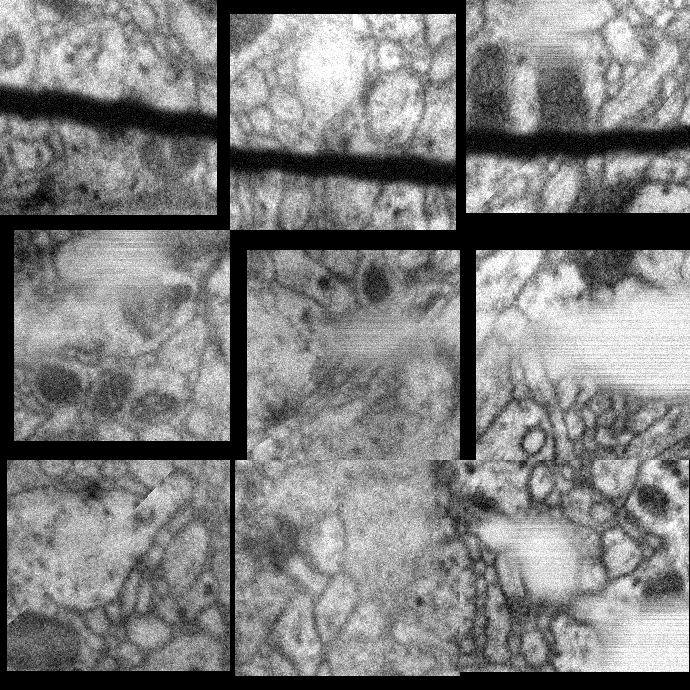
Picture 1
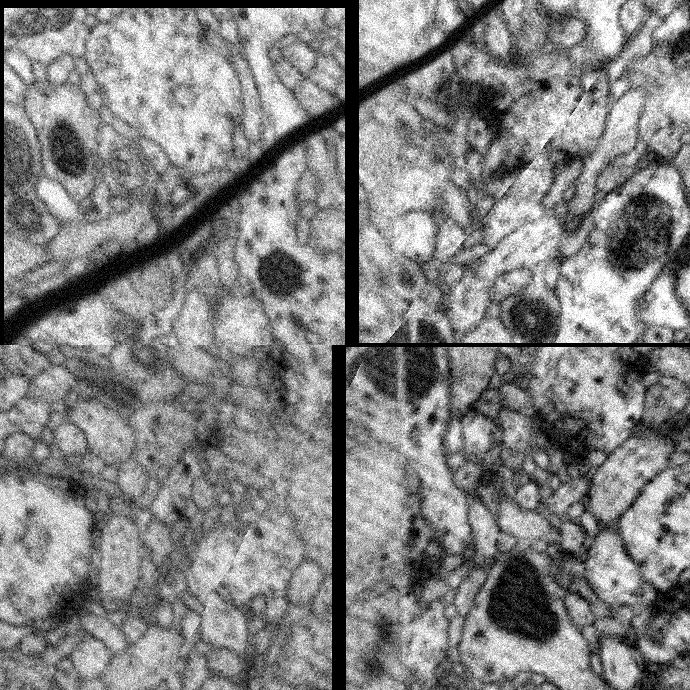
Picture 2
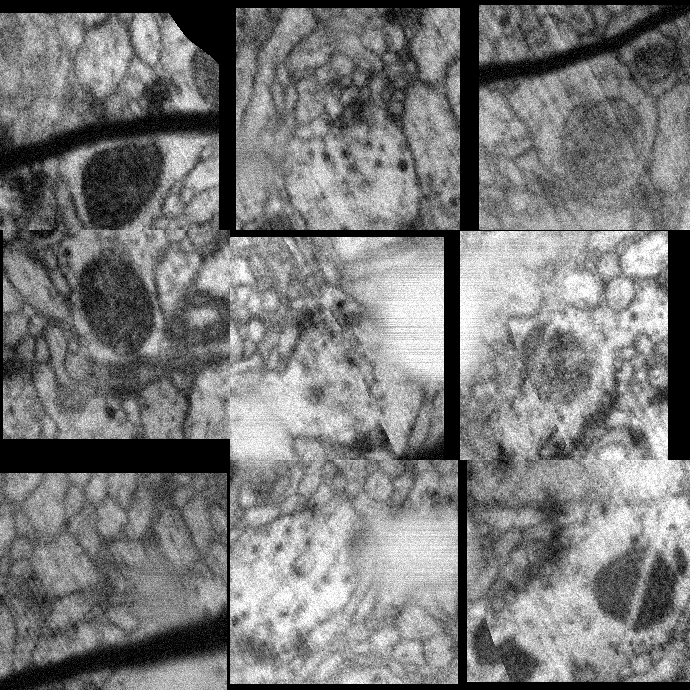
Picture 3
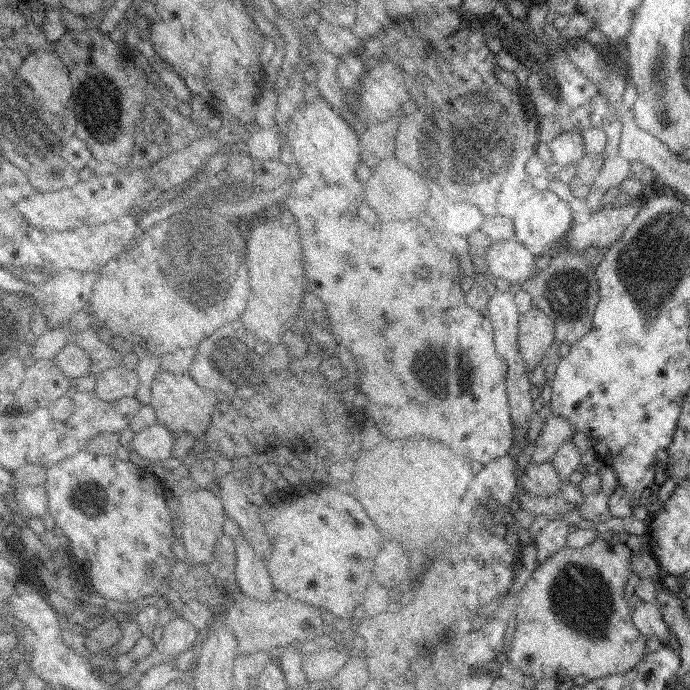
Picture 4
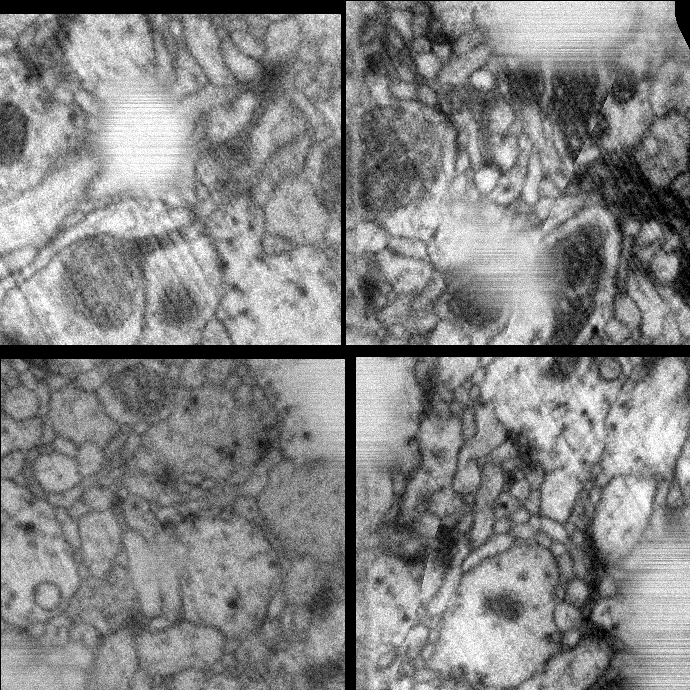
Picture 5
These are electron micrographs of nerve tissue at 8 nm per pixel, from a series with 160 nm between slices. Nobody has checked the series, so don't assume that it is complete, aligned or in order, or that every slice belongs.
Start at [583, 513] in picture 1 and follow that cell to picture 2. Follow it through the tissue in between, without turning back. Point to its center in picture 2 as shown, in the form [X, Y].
[535, 526]

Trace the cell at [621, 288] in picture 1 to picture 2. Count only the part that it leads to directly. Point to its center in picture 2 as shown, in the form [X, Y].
[661, 307]

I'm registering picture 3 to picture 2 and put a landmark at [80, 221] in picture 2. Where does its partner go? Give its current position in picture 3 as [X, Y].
[493, 196]

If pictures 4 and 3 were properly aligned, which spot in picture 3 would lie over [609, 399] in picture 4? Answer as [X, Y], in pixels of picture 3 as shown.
[338, 166]

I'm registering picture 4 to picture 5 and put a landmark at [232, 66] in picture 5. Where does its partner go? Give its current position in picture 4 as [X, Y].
[322, 32]

